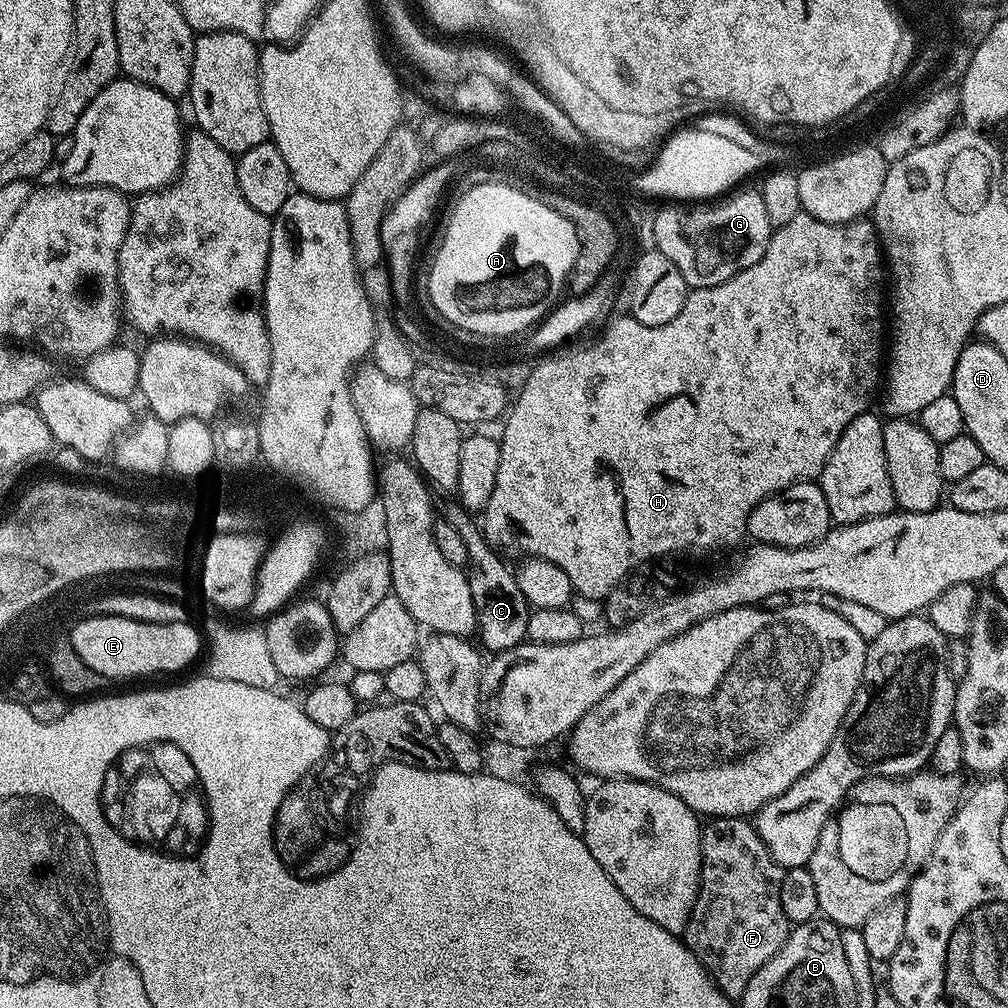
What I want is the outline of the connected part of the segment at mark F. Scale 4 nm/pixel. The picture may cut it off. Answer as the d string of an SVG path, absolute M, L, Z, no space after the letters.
M717 816L703 825L700 833L700 892L684 928L684 944L696 956L720 993L729 998L743 996L750 978L782 950L790 925L782 910L782 878L785 869L770 854L755 823L742 816Z

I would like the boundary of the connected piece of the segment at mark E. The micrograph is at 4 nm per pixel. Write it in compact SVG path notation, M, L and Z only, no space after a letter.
M94 616L77 620L71 625L72 649L98 674L102 674L105 681L132 680L135 676L156 676L159 672L180 672L188 668L200 656L200 632L192 622L175 624L148 624L136 621L134 618L118 616Z

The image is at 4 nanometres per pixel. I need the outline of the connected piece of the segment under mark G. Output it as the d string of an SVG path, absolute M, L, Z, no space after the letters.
M758 190L739 192L719 202L664 208L653 218L652 240L656 243L653 244L655 251L666 254L666 258L670 258L670 262L674 262L678 270L682 270L682 278L688 283L689 289L718 286L718 282L726 282L726 278L734 278L734 274L754 266L760 261L762 254L766 254L766 246L774 231L770 214L766 214L766 202L762 202L762 194Z

